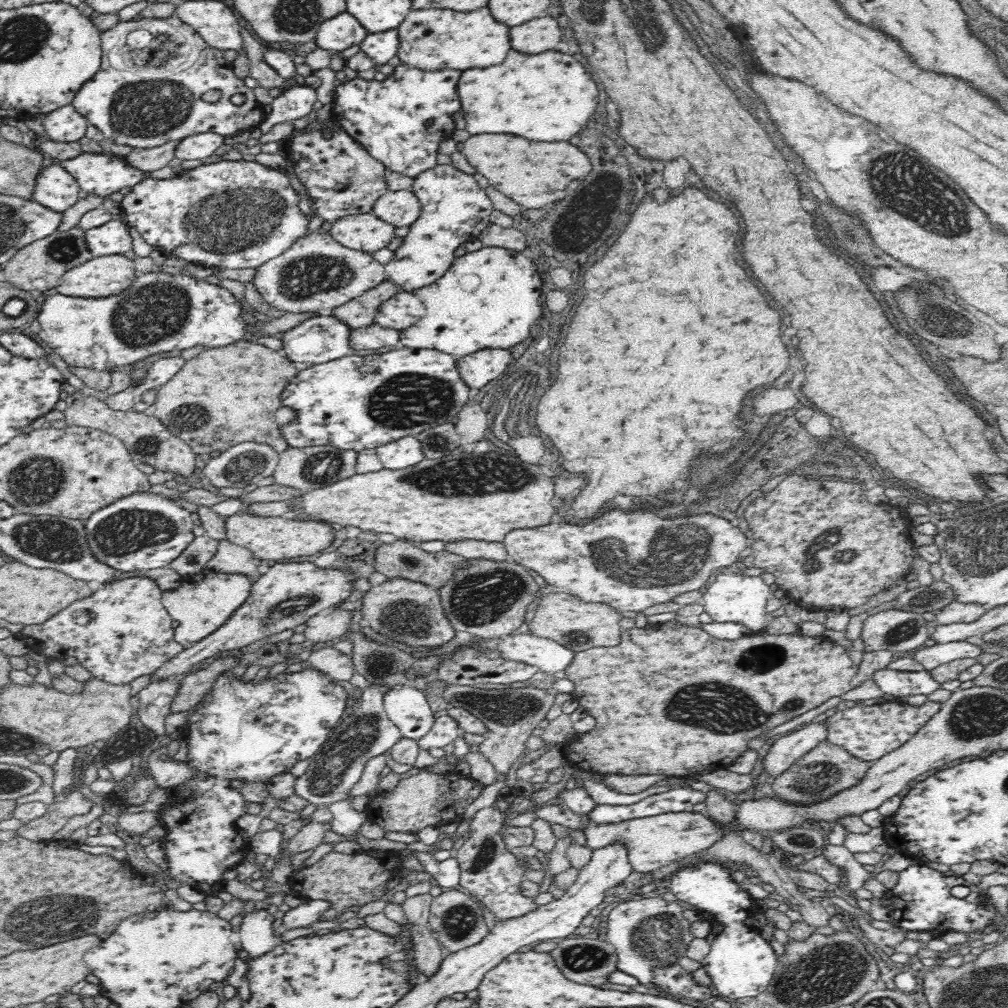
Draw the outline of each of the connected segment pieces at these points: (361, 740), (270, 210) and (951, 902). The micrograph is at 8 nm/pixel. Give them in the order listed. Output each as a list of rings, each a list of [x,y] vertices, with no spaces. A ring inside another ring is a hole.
[[[370,686],[362,693],[361,699],[354,705],[354,713],[344,716],[343,719],[332,729],[323,747],[309,759],[309,767],[305,774],[296,778],[294,786],[295,794],[319,806],[320,810],[328,808],[337,800],[348,798],[347,792],[350,787],[360,778],[365,764],[374,757],[390,751],[390,748],[403,736],[402,731],[396,726],[387,715],[383,705],[383,692],[390,686],[379,686],[379,690],[371,691]]]
[[[224,160],[182,170],[172,178],[157,180],[148,177],[138,183],[121,201],[124,220],[136,228],[148,244],[159,248],[166,256],[176,256],[191,264],[236,270],[258,268],[286,252],[308,230],[310,219],[285,170],[256,161]]]
[[[925,862],[922,866],[913,865],[909,868],[906,868],[904,872],[899,873],[899,882],[898,885],[892,890],[889,891],[887,897],[890,901],[892,901],[892,905],[888,907],[890,911],[890,916],[892,918],[892,924],[896,927],[904,928],[905,931],[930,931],[936,933],[936,930],[939,932],[964,932],[968,934],[968,932],[973,932],[976,930],[988,930],[990,924],[986,924],[988,920],[998,919],[999,915],[992,916],[992,914],[996,914],[993,909],[993,906],[990,902],[990,898],[987,895],[983,895],[980,888],[976,886],[968,885],[970,888],[970,895],[966,896],[966,898],[954,898],[951,894],[952,888],[955,886],[961,886],[963,883],[963,878],[953,875],[952,877],[946,878],[944,874],[938,873],[936,870],[932,870],[925,865]],[[979,897],[983,897],[983,899],[989,900],[989,905],[986,908],[978,905]]]

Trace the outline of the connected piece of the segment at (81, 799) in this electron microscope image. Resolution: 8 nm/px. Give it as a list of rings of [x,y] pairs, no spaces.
[[[76,789],[65,794],[56,803],[47,805],[48,812],[44,816],[25,823],[17,830],[17,834],[32,841],[52,841],[70,816],[88,814],[92,806],[94,802]]]

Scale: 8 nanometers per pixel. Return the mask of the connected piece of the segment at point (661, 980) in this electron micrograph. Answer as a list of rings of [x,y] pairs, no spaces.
[[[679,964],[667,969],[658,969],[652,982],[668,988],[668,992],[674,996],[688,996],[692,1000],[704,1000],[711,992],[708,986],[696,986],[691,974],[682,969]]]

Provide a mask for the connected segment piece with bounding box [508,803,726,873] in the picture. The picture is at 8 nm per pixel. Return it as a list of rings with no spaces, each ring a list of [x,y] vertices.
[[[553,803],[544,805],[541,809],[538,808],[536,812],[520,812],[509,819],[508,823],[513,827],[525,827],[531,825],[536,817],[548,822],[557,822],[566,828],[582,828],[586,834],[588,846],[592,850],[602,848],[614,841],[626,843],[629,863],[631,868],[638,873],[658,873],[669,863],[701,853],[726,836],[726,829],[722,827],[722,823],[712,819],[706,812],[693,810],[634,818],[634,820],[626,820],[618,824],[589,824],[587,815],[573,812],[565,803]]]

